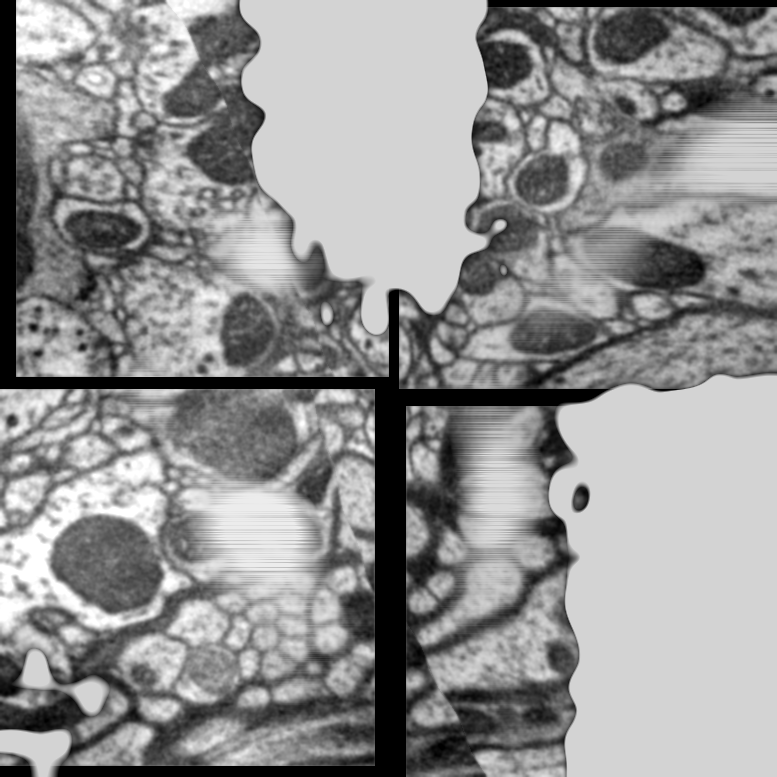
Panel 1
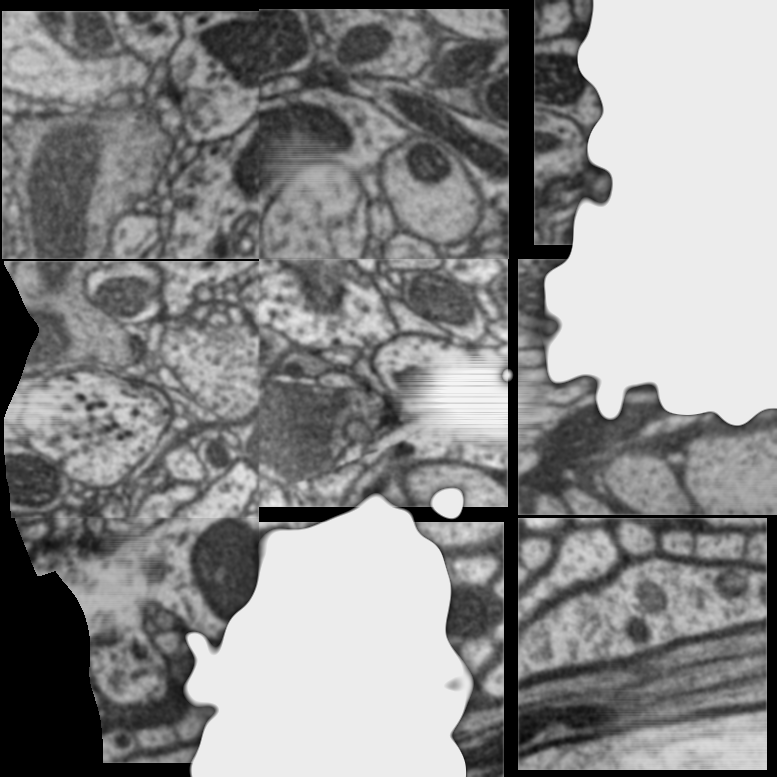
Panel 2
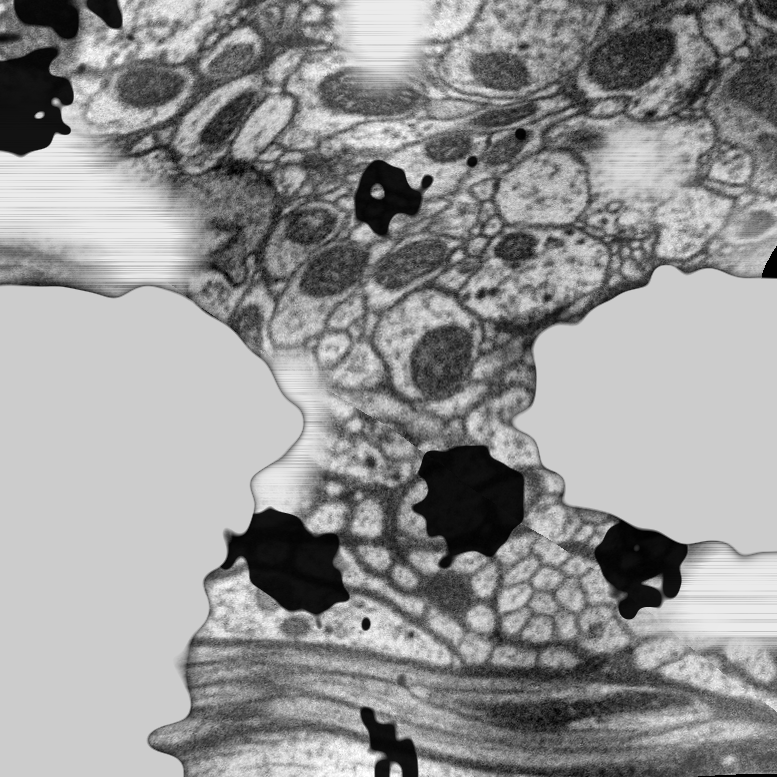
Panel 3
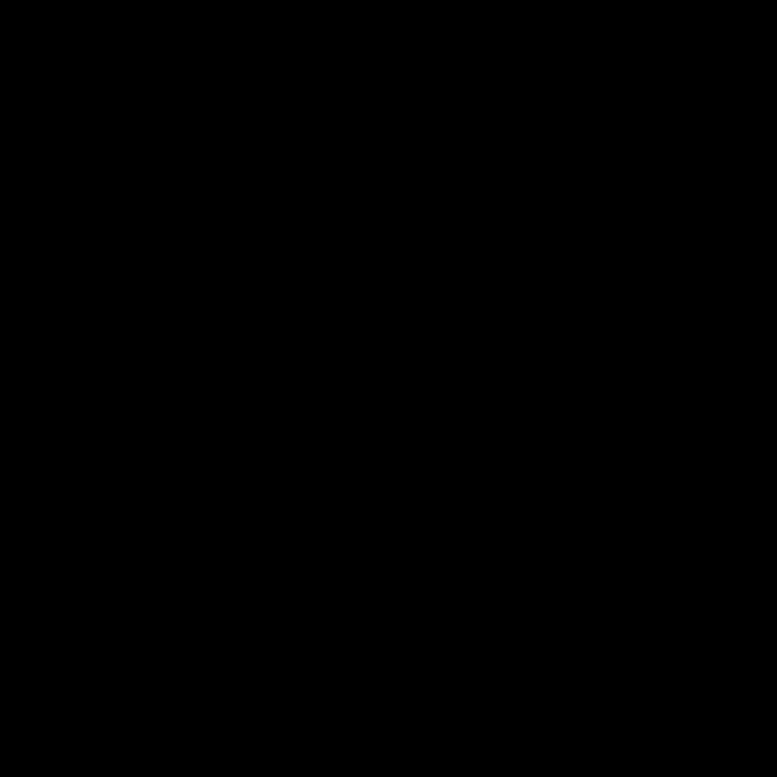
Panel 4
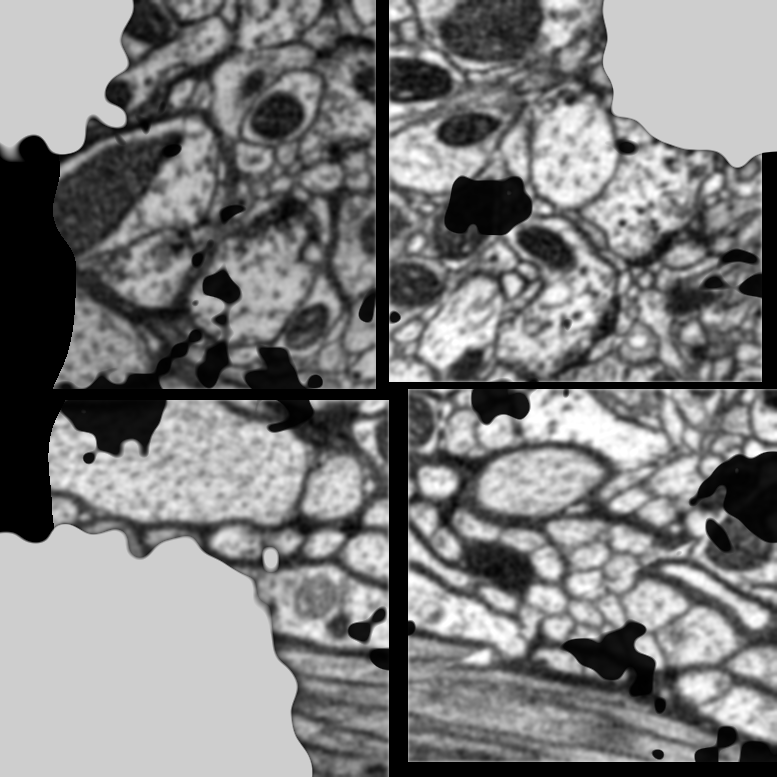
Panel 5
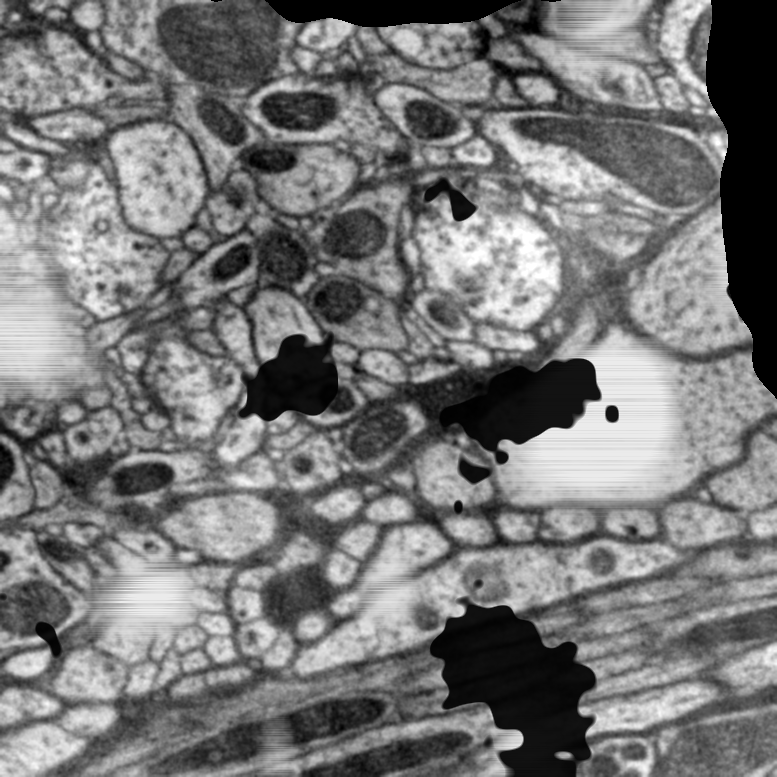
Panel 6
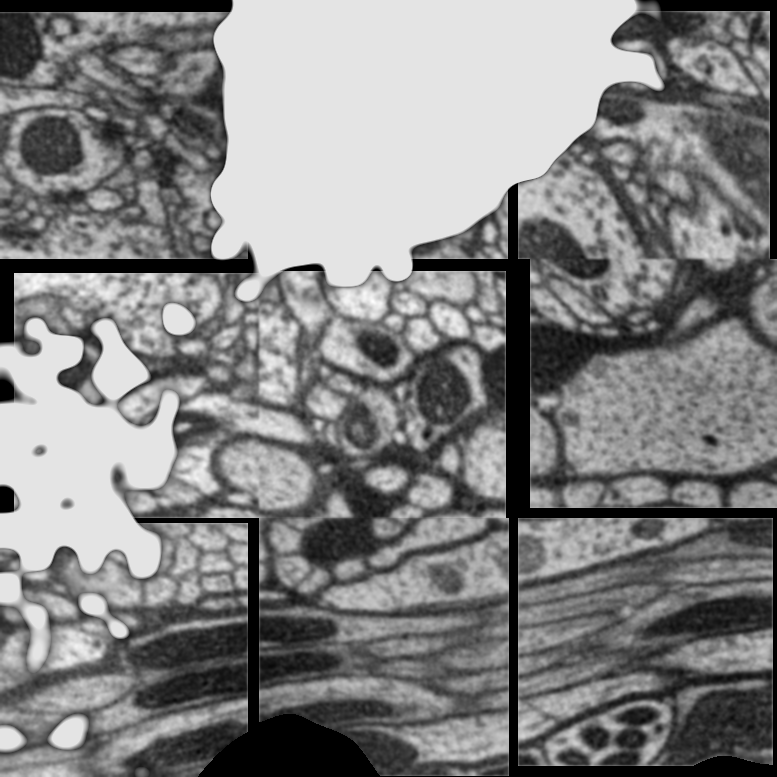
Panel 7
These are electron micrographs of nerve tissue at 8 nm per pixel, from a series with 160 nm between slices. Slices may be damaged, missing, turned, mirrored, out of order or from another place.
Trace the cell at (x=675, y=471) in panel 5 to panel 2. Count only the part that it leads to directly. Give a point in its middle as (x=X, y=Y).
(x=331, y=489)

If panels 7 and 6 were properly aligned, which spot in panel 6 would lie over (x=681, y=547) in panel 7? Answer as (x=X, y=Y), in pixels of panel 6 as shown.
(x=638, y=572)

